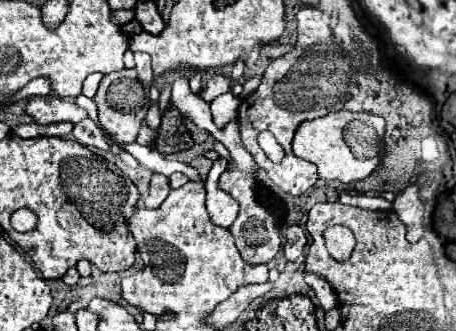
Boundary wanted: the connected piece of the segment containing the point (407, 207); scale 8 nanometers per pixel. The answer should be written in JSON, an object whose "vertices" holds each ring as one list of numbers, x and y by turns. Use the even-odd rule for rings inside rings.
{"vertices":[[408,185,402,193,398,193,392,209,398,215,398,219,408,227,406,239,410,243,416,243,422,237,422,215,424,215,424,207,418,197,418,187]]}

